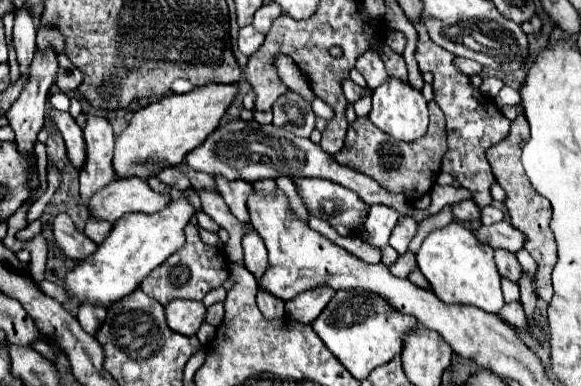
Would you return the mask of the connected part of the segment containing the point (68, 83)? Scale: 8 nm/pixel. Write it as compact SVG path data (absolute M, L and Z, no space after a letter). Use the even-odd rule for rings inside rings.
M61 53L57 57L57 63L59 63L59 75L55 77L55 85L67 93L67 91L75 91L79 87L79 83L83 81L83 75L71 65L71 61L65 57L65 53ZM75 87L75 89L71 89Z

